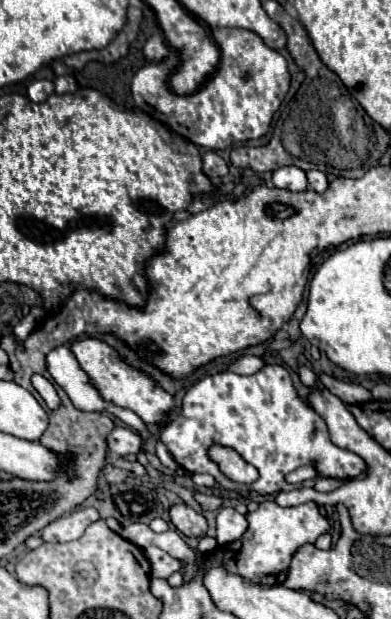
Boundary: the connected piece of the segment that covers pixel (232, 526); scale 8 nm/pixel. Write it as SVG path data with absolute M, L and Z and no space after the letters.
M223 508L217 514L217 544L227 546L239 540L247 530L247 520L235 508Z

